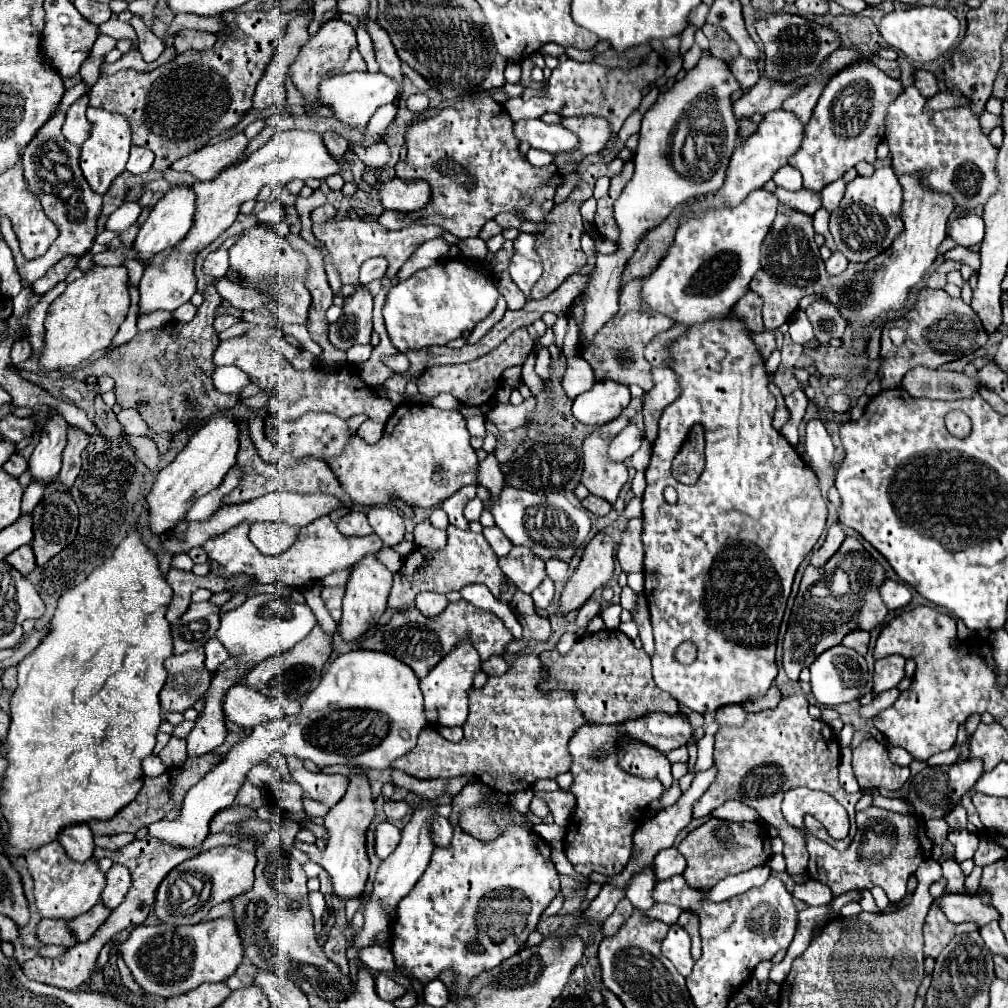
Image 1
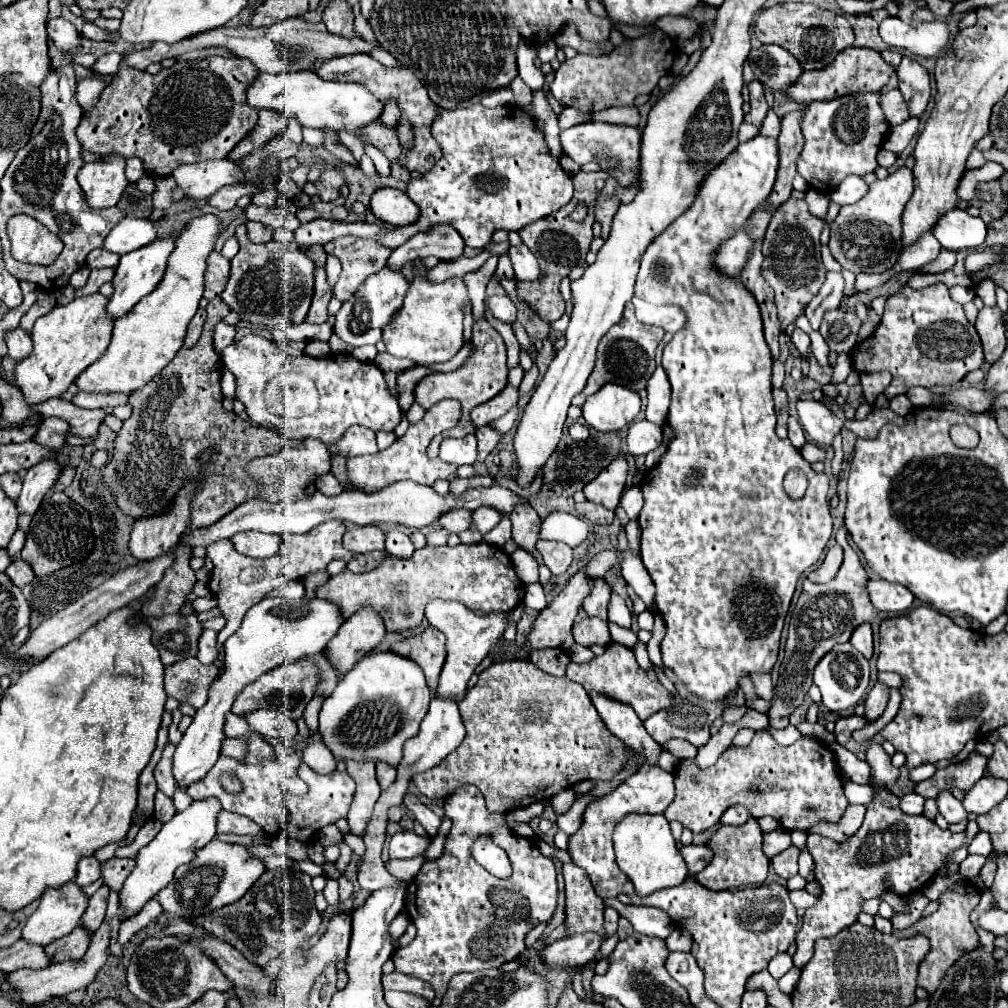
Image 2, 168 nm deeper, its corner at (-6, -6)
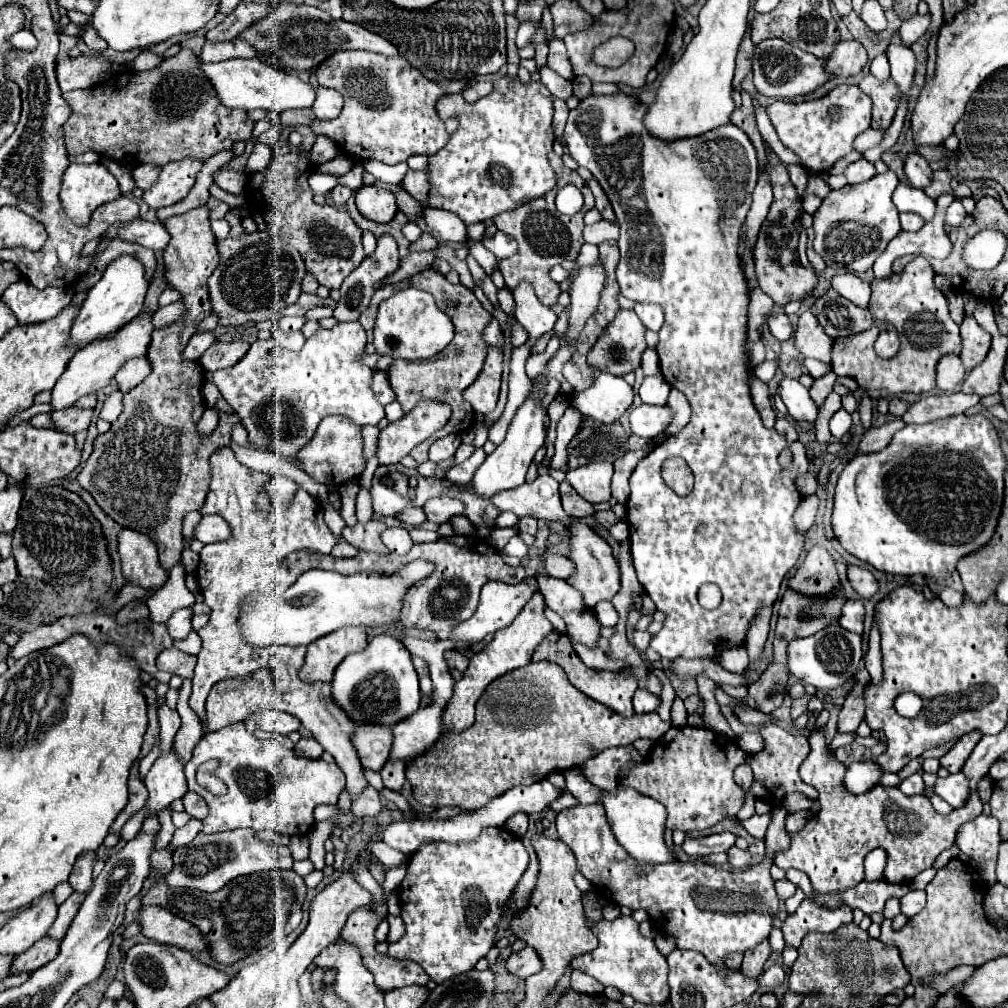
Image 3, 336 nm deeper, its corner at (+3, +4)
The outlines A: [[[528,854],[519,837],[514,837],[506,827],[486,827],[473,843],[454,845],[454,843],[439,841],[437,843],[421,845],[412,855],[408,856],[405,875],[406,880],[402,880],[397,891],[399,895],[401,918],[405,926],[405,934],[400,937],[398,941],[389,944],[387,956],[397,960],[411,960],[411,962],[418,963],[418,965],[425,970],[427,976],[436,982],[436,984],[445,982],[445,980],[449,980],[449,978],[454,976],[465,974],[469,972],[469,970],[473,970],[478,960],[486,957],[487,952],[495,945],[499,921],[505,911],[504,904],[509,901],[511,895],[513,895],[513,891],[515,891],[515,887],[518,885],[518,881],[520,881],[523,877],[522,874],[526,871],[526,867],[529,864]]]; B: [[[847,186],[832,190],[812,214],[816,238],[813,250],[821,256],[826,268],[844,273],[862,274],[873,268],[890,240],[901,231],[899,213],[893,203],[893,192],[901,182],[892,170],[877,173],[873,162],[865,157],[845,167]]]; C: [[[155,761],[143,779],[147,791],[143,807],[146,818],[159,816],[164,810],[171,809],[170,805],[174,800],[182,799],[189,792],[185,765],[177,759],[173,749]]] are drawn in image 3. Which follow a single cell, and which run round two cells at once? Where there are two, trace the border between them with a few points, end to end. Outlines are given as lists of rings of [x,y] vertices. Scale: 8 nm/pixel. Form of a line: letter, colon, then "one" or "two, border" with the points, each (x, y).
A: one
B: two, border (877, 173), (865, 181), (847, 185)
C: one

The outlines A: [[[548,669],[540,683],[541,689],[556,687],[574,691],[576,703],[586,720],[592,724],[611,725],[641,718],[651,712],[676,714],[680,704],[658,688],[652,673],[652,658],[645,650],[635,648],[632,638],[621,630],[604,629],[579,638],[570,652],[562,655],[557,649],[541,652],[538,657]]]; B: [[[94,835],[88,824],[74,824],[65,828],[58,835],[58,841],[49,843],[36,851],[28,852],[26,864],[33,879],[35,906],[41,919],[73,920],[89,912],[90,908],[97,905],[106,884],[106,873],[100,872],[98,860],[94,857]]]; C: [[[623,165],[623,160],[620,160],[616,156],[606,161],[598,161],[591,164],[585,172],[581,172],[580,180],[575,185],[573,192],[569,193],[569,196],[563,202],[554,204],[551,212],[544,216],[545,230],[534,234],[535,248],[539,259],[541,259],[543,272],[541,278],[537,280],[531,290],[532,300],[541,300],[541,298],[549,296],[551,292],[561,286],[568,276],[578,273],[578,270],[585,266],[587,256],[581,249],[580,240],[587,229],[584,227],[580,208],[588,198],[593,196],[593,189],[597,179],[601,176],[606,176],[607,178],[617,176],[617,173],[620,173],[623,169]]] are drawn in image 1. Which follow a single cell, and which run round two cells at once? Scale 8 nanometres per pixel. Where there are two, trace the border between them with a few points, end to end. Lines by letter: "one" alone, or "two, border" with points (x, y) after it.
A: one
B: two, border (58, 840), (65, 853), (74, 862), (86, 862), (93, 857)
C: one

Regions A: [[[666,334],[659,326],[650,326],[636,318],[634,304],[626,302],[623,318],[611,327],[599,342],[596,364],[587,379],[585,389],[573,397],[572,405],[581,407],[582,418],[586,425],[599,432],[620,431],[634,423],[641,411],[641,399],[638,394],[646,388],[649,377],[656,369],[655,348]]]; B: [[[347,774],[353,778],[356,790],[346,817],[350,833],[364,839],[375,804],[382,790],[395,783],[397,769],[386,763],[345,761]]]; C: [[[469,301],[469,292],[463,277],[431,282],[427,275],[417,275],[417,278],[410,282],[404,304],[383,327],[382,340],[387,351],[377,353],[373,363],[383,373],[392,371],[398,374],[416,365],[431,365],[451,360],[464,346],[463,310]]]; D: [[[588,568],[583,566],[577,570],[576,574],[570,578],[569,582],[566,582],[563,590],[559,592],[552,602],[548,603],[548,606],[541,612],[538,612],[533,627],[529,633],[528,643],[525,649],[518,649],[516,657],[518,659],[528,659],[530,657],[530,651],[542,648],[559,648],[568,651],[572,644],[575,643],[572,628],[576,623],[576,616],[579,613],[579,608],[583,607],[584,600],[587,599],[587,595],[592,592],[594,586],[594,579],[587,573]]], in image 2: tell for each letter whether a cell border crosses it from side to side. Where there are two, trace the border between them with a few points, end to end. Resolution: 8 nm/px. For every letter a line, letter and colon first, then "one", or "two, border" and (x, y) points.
A: two, border (637, 392), (625, 385), (607, 381), (582, 403), (582, 407)
B: two, border (376, 764), (375, 777), (382, 789)
C: two, border (386, 352), (395, 357), (410, 359), (417, 364)
D: one

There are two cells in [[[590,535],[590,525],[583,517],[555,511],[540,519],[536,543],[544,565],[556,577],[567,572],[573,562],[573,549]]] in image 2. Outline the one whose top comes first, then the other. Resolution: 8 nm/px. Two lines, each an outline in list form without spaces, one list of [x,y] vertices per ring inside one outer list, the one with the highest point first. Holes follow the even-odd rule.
[[[555,511],[540,519],[538,540],[562,542],[572,549],[583,544],[589,535],[589,522],[580,515]]]
[[[538,540],[537,550],[543,557],[544,565],[556,577],[567,572],[573,562],[573,549],[562,542]]]

